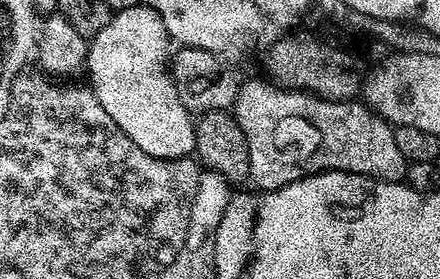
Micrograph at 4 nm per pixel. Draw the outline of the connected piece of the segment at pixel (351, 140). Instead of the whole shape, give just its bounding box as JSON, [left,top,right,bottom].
[233,78,408,191]

